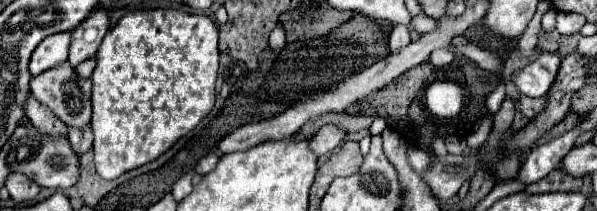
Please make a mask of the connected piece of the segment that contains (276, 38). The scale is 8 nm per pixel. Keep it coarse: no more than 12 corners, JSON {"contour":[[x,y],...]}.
{"contour":[[278,25],[270,34],[269,45],[273,52],[281,52],[285,33]]}

